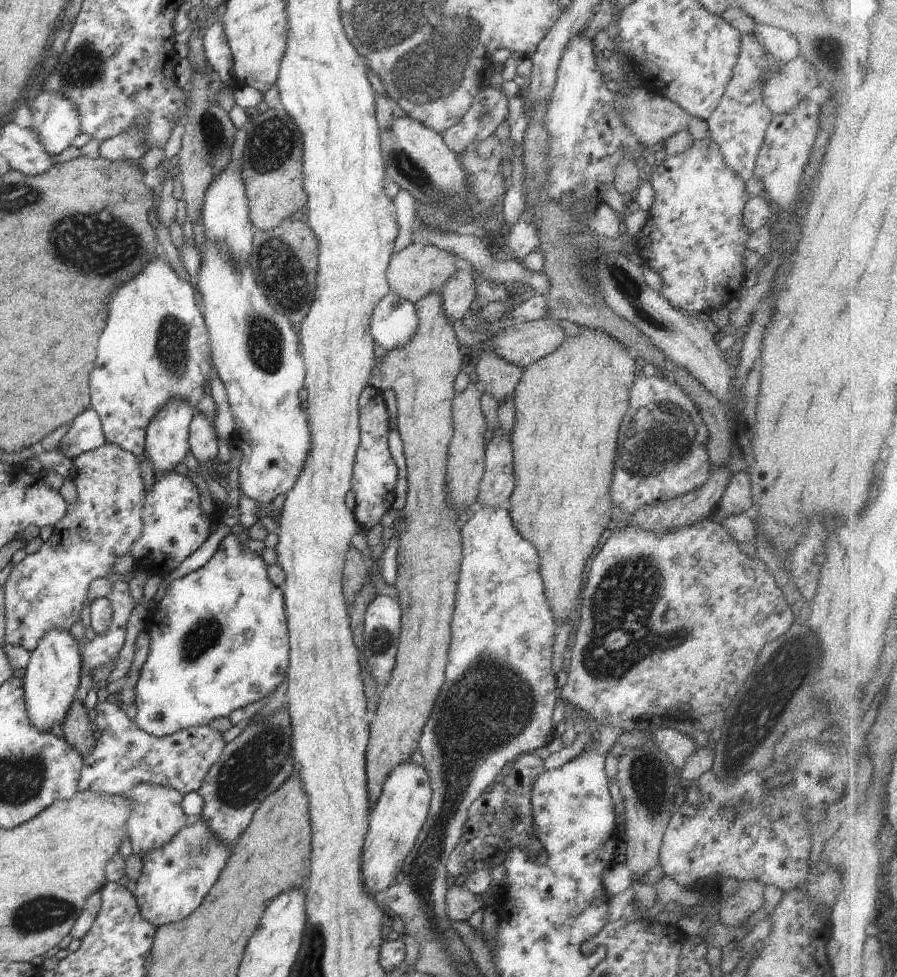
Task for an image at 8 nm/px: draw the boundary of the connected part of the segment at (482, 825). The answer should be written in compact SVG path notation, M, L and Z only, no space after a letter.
M526 753L516 757L508 776L490 786L490 792L482 793L468 809L468 820L464 823L462 836L449 856L448 874L457 877L469 875L478 869L492 870L502 864L514 847L520 847L530 857L541 858L543 846L533 830L532 789L537 774L546 770L544 760Z

